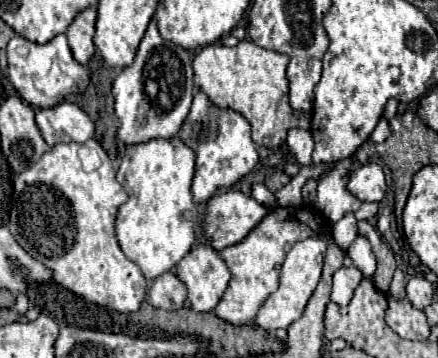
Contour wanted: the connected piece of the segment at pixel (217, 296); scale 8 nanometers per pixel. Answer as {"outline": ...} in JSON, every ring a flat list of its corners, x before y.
{"outline":[[207,242,201,244,201,246,197,246,195,250,191,250,191,252,175,266,175,274,185,282,187,290,189,290,187,300,191,302,191,308,197,310,197,312,211,312,211,310,219,304,219,300,223,298,223,294,225,294,225,290,227,290,227,286,229,286,229,278,231,278,231,274,229,274,229,270,227,270,227,266,223,264,221,256,219,256,217,250,213,250]]}

